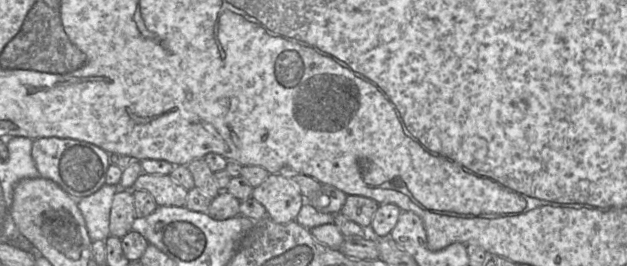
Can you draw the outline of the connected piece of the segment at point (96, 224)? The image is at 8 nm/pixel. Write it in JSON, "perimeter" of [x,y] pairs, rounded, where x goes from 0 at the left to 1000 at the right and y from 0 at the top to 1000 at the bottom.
{"perimeter":[[[166,692],[150,729],[123,752],[147,914],[155,902],[167,906],[177,883],[174,861],[177,778],[190,711],[190,695]]]}

